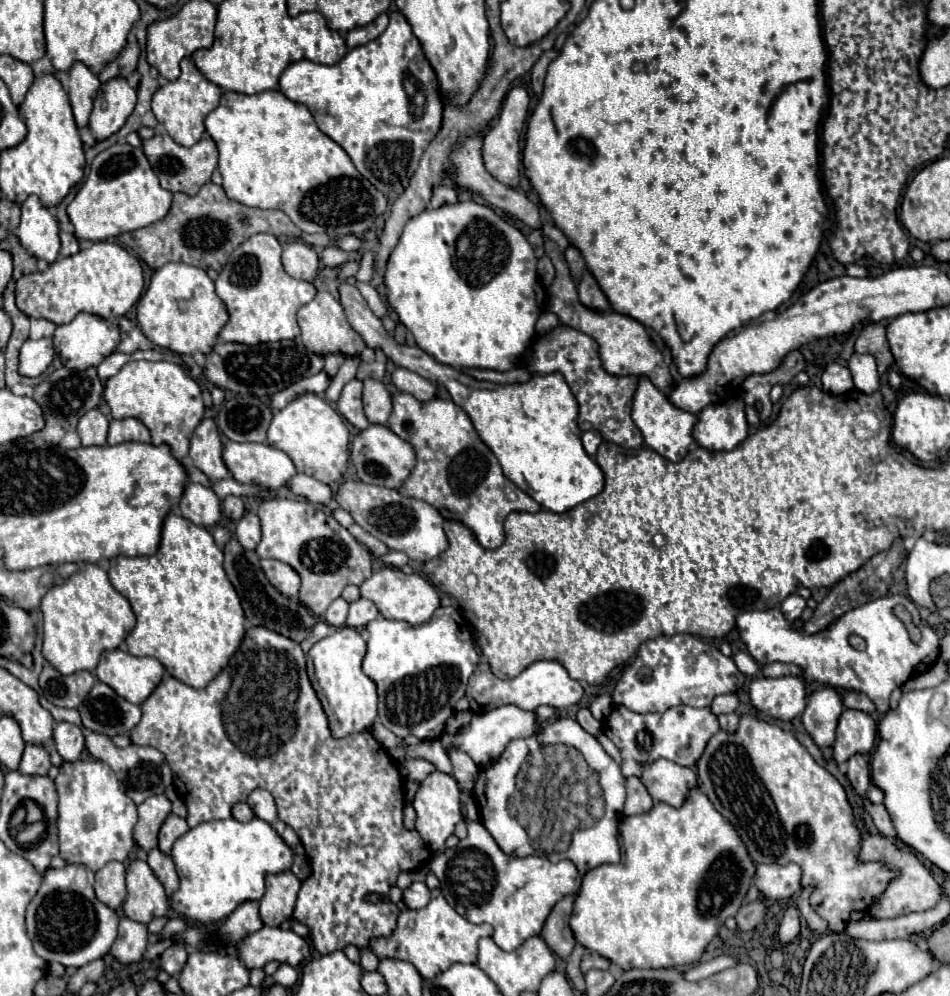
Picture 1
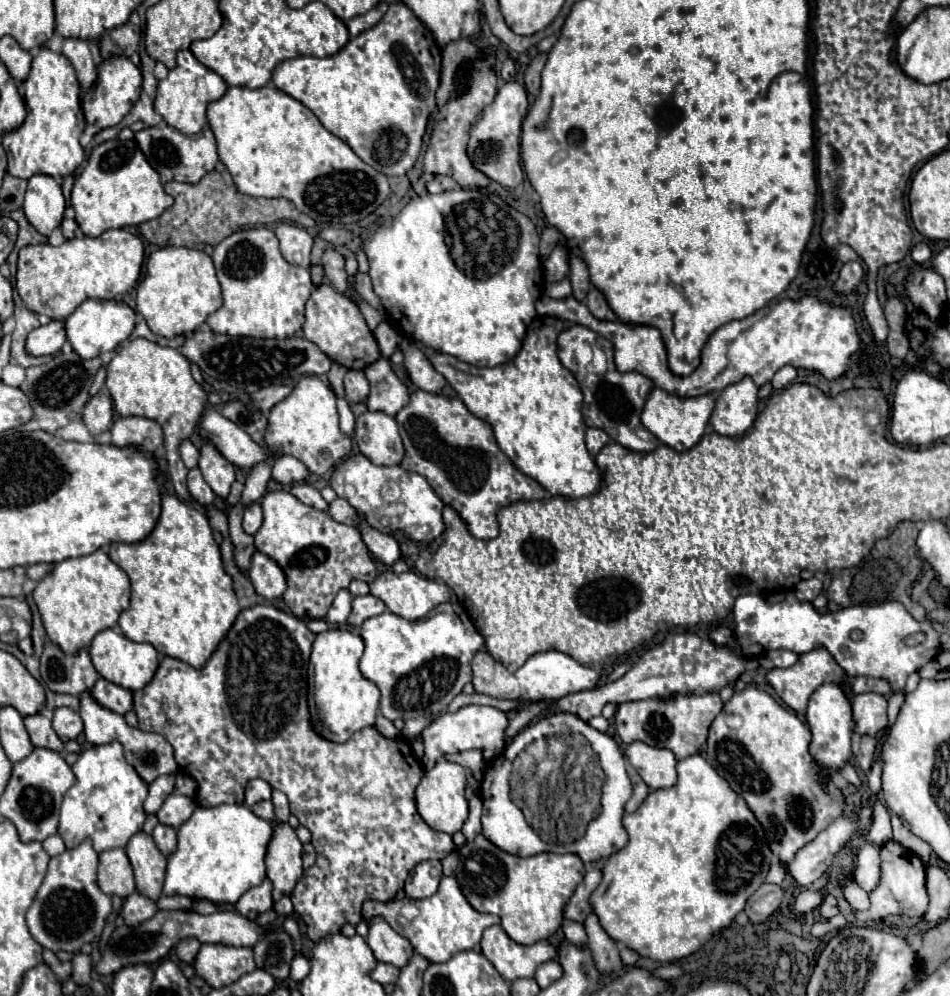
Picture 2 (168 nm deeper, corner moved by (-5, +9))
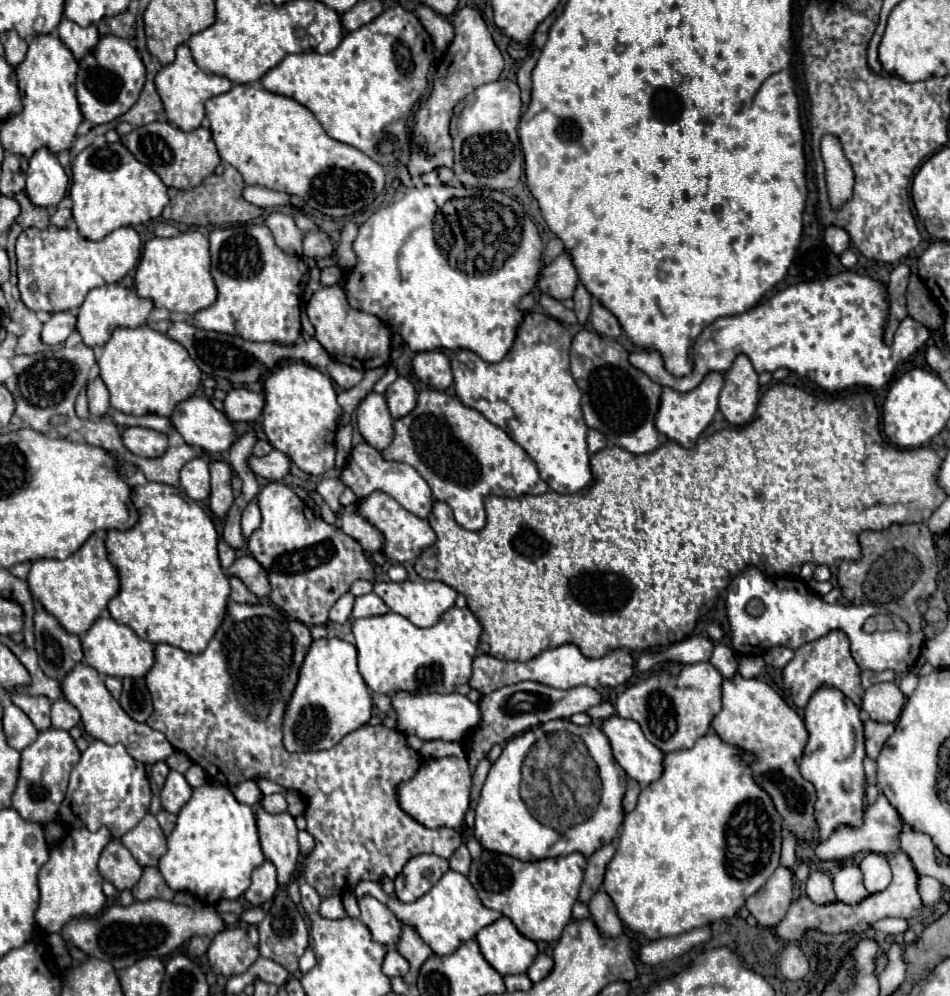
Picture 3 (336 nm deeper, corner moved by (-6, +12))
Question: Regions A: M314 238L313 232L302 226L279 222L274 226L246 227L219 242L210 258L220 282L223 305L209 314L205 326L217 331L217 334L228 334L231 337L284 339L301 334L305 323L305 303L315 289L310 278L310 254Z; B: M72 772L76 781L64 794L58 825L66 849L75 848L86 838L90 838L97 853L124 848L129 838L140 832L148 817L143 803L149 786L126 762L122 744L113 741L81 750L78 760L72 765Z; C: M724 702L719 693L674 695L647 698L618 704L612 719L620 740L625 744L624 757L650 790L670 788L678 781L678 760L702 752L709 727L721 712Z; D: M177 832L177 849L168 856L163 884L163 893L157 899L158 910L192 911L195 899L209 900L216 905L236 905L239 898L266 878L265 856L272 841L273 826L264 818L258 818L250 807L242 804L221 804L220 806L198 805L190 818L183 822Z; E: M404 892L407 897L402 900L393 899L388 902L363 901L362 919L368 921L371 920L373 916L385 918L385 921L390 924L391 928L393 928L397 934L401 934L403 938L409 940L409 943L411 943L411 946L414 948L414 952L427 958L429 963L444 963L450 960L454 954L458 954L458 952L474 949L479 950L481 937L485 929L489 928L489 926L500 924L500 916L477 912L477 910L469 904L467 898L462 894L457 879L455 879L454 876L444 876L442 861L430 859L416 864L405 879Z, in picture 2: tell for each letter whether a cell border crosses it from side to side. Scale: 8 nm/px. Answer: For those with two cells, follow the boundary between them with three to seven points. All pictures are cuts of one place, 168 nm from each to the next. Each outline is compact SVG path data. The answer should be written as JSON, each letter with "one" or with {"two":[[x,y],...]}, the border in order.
{"A":{"two":[[273,226],[281,255],[287,261],[309,269]]},"B":"one","C":{"two":[[625,745],[631,741],[639,740],[654,747],[664,747],[677,760]]},"D":{"two":[[163,893],[166,895],[185,895],[194,899]]},"E":{"two":[[444,876],[439,881],[435,893],[422,898],[410,899],[406,897]]}}

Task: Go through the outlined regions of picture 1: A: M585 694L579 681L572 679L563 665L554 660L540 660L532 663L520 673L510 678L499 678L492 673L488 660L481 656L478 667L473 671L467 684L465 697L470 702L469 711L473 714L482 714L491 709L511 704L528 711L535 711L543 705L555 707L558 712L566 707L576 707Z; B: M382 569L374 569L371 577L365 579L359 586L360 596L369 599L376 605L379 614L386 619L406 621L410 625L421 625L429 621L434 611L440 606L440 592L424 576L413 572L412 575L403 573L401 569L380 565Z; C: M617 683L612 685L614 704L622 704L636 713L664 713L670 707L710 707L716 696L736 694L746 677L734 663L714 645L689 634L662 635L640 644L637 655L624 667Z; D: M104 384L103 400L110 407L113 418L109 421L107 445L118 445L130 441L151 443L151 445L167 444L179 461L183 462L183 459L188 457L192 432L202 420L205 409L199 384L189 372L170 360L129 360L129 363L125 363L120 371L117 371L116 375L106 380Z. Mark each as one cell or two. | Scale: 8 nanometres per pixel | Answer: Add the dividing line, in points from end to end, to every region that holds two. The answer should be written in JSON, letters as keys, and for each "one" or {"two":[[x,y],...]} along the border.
{"A":"one","B":"one","C":"one","D":{"two":[[113,419],[125,418],[127,416],[137,418],[147,428],[151,442]]}}

